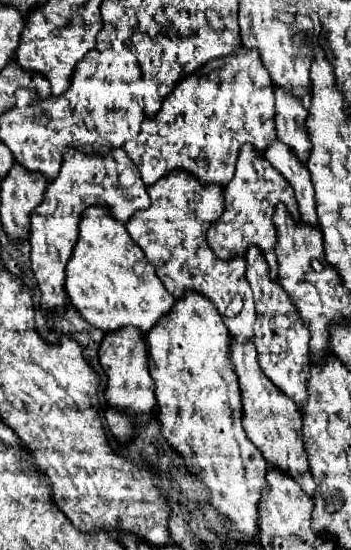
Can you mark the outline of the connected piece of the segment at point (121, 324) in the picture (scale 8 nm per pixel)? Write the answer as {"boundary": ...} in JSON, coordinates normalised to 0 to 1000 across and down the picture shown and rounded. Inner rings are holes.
{"boundary":[[[282,375],[248,378],[225,411],[225,436],[191,480],[191,535],[225,575],[265,596],[299,607],[385,593],[402,607],[425,600],[487,567],[499,542],[470,527],[442,498],[442,484],[419,476],[407,502],[379,495],[379,480],[413,473],[407,455],[373,436],[350,407],[316,396],[316,385]]]}

